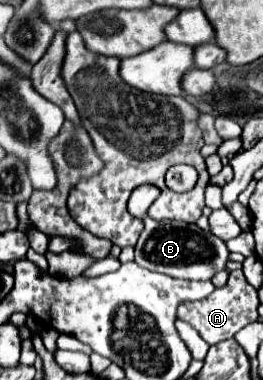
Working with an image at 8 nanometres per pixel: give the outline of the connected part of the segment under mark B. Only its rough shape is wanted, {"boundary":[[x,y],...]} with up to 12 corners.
{"boundary":[[145,221],[135,263],[179,279],[225,271],[225,241],[183,221]]}

